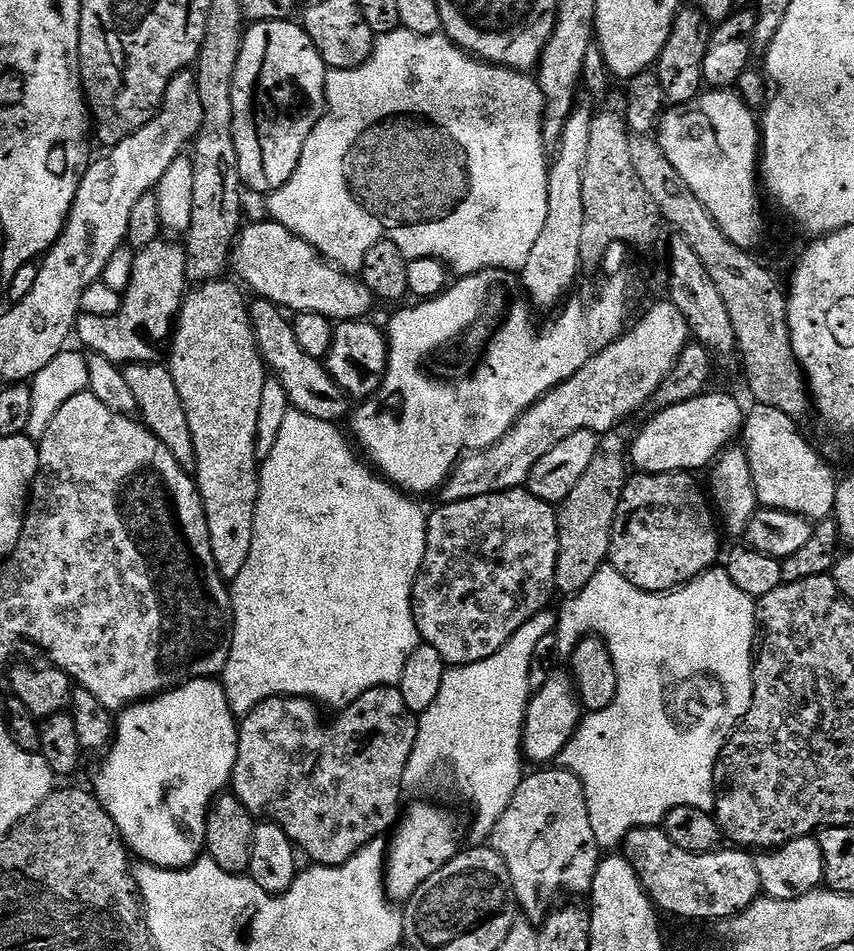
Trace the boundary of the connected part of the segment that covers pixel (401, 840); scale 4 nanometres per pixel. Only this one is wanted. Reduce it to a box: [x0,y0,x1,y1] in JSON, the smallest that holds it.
[384,804,466,902]

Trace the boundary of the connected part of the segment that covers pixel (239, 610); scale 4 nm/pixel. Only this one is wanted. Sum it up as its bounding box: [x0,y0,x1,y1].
[222,410,428,718]

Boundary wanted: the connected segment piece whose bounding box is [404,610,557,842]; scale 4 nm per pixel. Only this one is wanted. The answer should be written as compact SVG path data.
M552 610L540 612L498 654L486 658L482 662L452 666L444 673L442 690L438 690L438 698L434 698L434 706L430 710L419 713L416 725L418 738L414 742L414 750L410 750L410 762L404 775L409 785L417 784L424 788L427 784L440 784L449 780L456 787L456 792L462 799L468 800L476 821L470 824L470 836L476 842L489 839L498 826L498 818L506 814L506 806L514 798L518 786L523 782L526 769L526 757L522 751L524 747L524 719L530 699L528 679L530 678L530 658L542 642L542 638L553 635L556 631L557 613Z

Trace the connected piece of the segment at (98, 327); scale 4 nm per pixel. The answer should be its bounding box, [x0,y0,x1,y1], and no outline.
[74,239,190,366]

